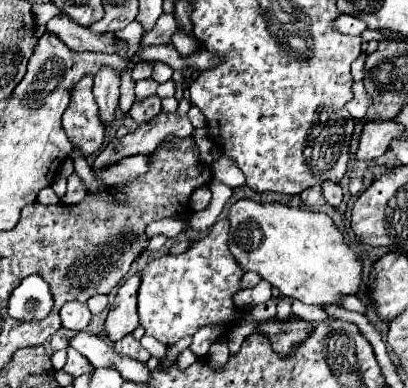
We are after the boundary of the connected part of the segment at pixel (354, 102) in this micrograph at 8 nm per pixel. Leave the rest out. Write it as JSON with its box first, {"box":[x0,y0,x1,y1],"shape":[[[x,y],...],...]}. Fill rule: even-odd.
{"box":[347,81,369,119],"shape":[[[355,81],[353,83],[353,99],[347,103],[347,111],[355,117],[355,119],[363,119],[367,109],[369,109],[369,95],[363,87],[363,81]]]}

